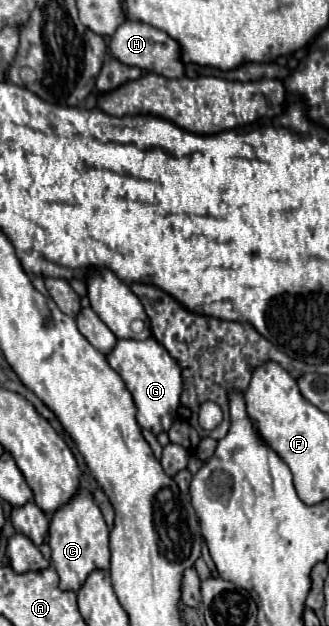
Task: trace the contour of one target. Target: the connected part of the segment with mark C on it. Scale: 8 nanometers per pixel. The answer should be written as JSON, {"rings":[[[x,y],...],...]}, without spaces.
{"rings":[[[81,489],[65,507],[53,513],[49,527],[49,545],[51,563],[59,573],[59,587],[63,591],[77,593],[93,571],[109,569],[109,527],[105,525],[99,507],[93,503],[91,493]]]}

